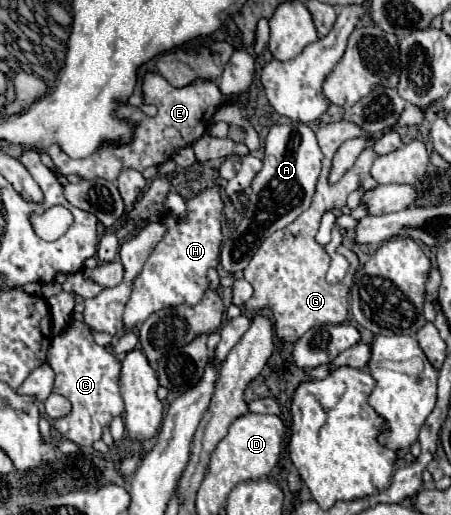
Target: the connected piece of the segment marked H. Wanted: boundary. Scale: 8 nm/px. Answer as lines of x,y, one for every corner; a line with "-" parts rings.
217,188
205,190
193,196
187,202
187,220
165,216
163,222
167,226
167,234
151,252
149,260
145,262
143,270
135,276
131,286
131,298
125,306
125,328
137,326
151,312
163,310
167,306
183,304
197,304
203,292
209,288
207,270
215,268
219,262
219,246
221,246
221,192

